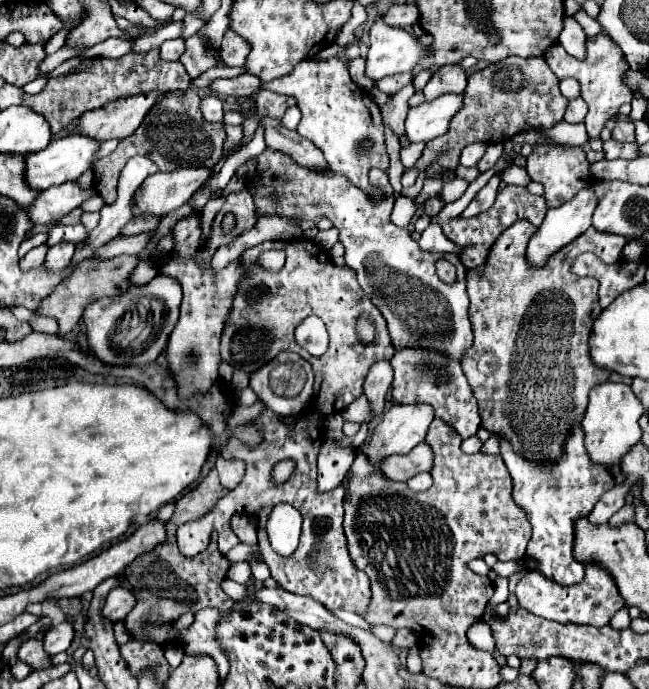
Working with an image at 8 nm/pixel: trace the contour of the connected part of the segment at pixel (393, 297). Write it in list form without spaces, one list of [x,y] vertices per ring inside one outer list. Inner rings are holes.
[[[266,148],[256,158],[238,166],[236,176],[246,182],[254,182],[256,176],[264,184],[260,190],[252,190],[256,216],[278,214],[282,218],[296,220],[316,220],[316,216],[326,216],[338,230],[340,242],[346,248],[344,260],[356,270],[362,290],[372,298],[388,322],[392,344],[400,350],[404,346],[428,346],[444,350],[452,358],[462,358],[464,350],[472,344],[472,328],[468,320],[468,294],[466,294],[466,268],[456,254],[422,252],[418,242],[412,240],[406,228],[398,228],[390,222],[394,206],[394,190],[390,186],[388,174],[384,170],[372,168],[368,172],[370,182],[386,192],[386,200],[380,204],[370,202],[370,198],[342,174],[332,170],[312,170],[296,164],[288,154]],[[268,182],[276,182],[282,202],[272,202],[266,194],[270,192]],[[436,260],[448,260],[456,266],[456,282],[444,284],[436,276]]]

